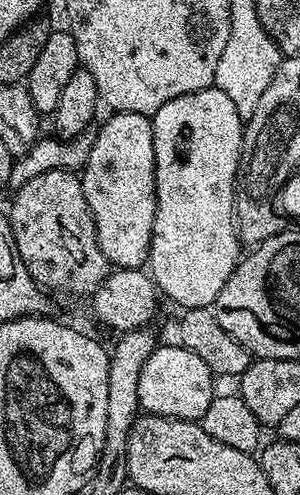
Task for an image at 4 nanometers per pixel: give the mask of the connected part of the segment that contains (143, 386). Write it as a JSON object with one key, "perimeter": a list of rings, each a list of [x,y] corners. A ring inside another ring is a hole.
{"perimeter":[[[178,344],[156,345],[149,360],[145,360],[145,368],[141,368],[141,380],[137,380],[140,411],[166,418],[202,420],[205,408],[217,397],[214,381],[209,364],[201,356]]]}

